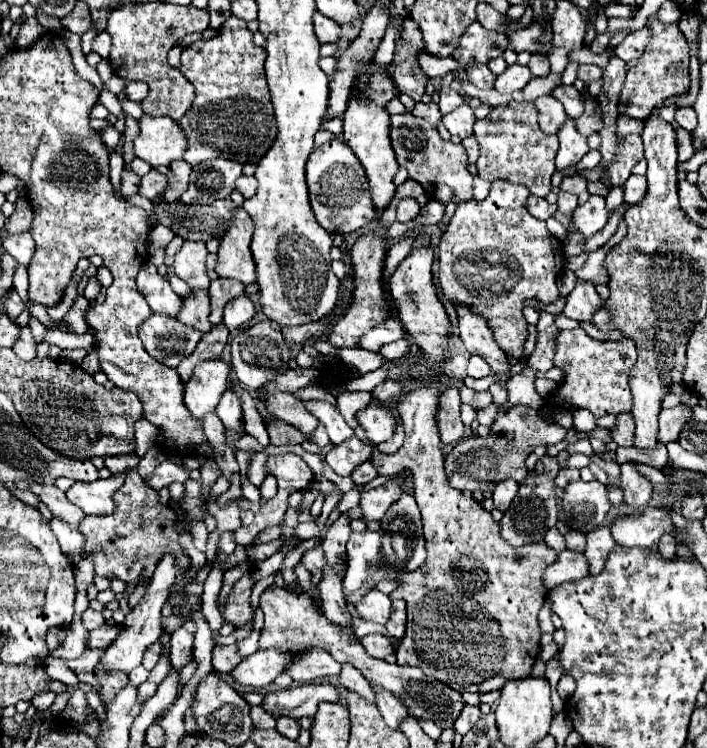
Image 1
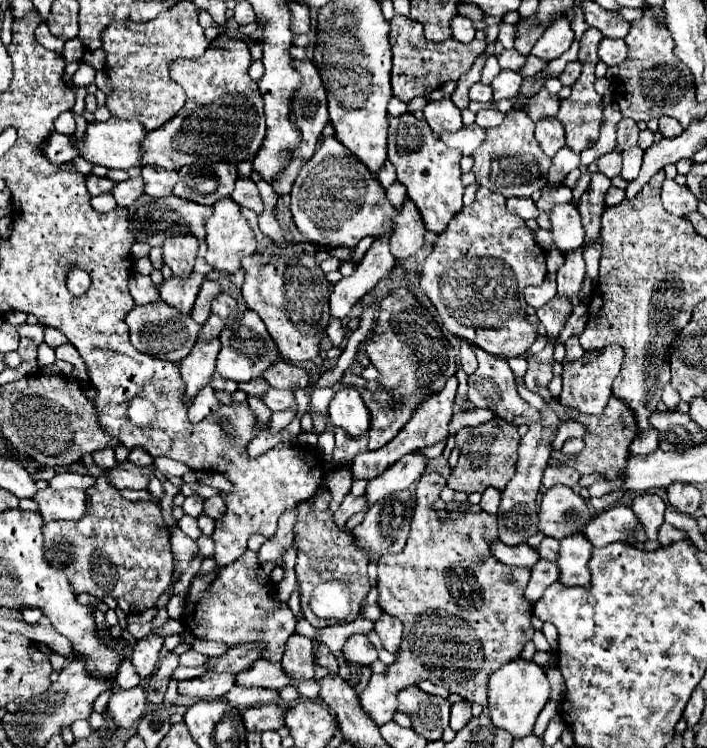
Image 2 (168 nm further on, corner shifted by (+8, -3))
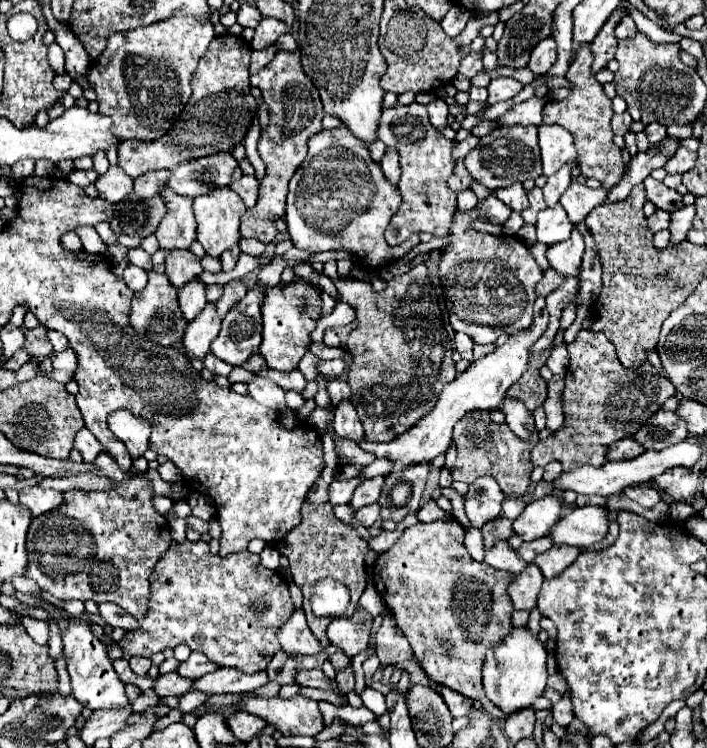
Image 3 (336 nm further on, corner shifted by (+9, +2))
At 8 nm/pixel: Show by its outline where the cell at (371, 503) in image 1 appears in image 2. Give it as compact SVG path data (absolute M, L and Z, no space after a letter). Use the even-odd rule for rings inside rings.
M404 455L400 461L396 461L396 465L392 465L390 469L386 469L384 473L368 483L368 491L364 495L366 507L374 505L376 501L382 501L384 497L394 492L408 489L410 485L414 485L422 477L426 463L428 461L422 455Z

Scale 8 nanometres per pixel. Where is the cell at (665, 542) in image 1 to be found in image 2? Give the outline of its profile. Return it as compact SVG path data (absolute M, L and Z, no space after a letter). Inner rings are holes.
M644 493L644 495L640 495L640 497L634 499L632 509L634 509L636 517L640 519L640 523L644 525L648 541L656 541L658 539L658 529L664 523L666 503L658 495Z

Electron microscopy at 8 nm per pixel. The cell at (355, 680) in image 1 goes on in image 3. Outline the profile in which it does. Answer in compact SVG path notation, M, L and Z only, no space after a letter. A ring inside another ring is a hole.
M295 610L289 622L283 624L283 630L277 632L281 648L289 654L317 654L321 650L317 638L305 622L303 610Z

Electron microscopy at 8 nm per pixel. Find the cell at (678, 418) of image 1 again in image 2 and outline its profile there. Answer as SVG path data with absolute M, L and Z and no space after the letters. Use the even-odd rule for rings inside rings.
M646 429L642 433L642 437L638 435L632 445L630 445L630 453L632 455L648 455L652 451L656 451L660 445L660 437L658 437L658 429Z

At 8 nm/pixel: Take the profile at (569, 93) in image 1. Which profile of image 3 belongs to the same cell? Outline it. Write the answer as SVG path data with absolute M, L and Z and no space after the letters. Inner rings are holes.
M533 96L533 98L529 98L529 100L521 102L521 104L515 104L501 118L497 118L493 122L497 126L513 126L513 124L521 124L521 126L535 124L535 126L539 126L541 124L543 106L545 106L545 100Z

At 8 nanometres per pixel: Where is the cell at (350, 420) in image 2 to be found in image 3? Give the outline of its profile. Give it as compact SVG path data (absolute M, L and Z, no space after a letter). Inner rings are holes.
M345 380L327 382L327 392L329 392L329 398L333 404L339 404L341 400L349 400L349 396L351 396L351 388Z

